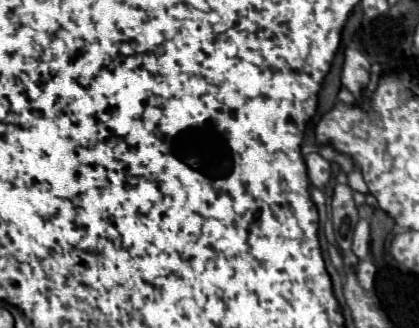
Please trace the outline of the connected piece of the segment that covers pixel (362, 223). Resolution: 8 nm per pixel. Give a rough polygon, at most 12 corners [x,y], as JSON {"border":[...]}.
{"border":[[360,219],[352,251],[360,259],[370,253],[370,225]]}

